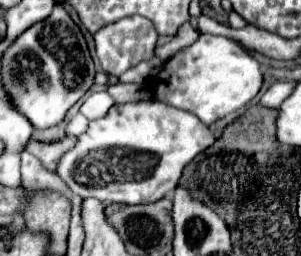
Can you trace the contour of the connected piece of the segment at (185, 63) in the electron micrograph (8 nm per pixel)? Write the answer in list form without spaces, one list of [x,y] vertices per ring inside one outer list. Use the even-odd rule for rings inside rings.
[[[202,34],[198,42],[168,60],[166,68],[152,80],[152,88],[156,100],[192,112],[202,122],[212,124],[248,104],[262,88],[262,80],[258,60],[242,44],[224,36]]]

